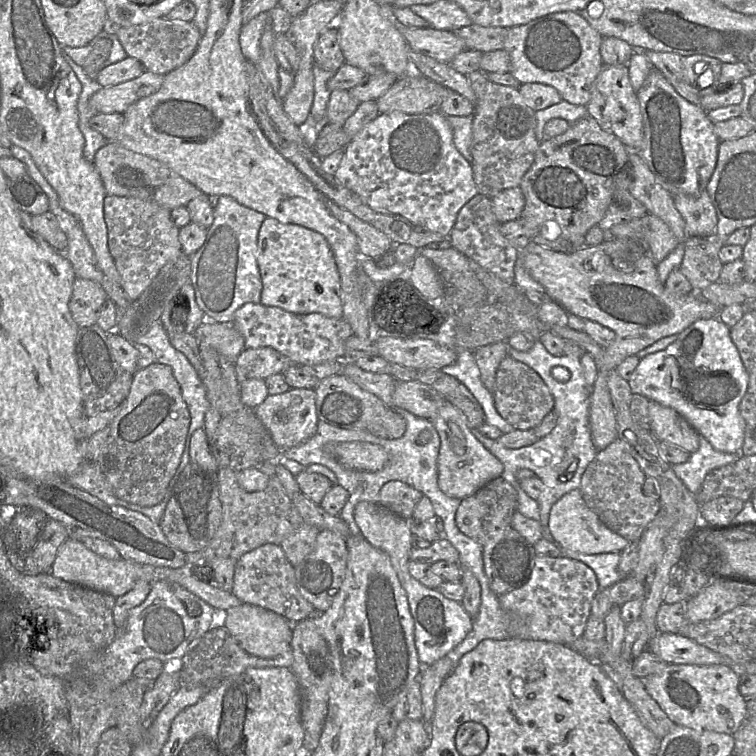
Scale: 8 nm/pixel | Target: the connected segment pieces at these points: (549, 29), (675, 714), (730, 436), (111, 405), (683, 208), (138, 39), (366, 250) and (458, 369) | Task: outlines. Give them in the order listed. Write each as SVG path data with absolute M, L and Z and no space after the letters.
M557 12L527 24L508 28L504 50L510 57L509 73L520 83L541 83L553 87L562 100L586 106L592 96L593 83L603 67L600 56L602 36L578 12Z
M671 663L660 673L641 680L650 696L679 726L733 735L747 712L746 700L739 692L739 676L727 665Z
M718 317L695 321L678 335L676 342L666 349L640 359L629 380L632 394L643 395L649 400L674 409L716 450L733 454L740 454L743 446L745 422L740 414L739 406L747 391L748 383L748 372L730 337L730 328Z
M98 324L79 327L76 356L87 417L121 407L130 393L134 374L124 371L117 362L114 349L109 342L109 333Z
M706 190L702 191L698 197L674 195L673 201L685 222L688 236L714 238L718 218Z
M158 18L141 25L120 28L116 36L128 57L137 59L145 70L166 76L186 64L196 52L202 34L191 22Z
M325 197L324 199L329 212L355 234L360 257L375 258L393 248L394 244L386 234L360 220L334 201Z
M454 346L457 351L456 361L441 369L444 374L454 377L462 383L480 403L485 413L486 423L497 427L502 434L514 429L497 411L492 393L484 386L476 365L473 352Z

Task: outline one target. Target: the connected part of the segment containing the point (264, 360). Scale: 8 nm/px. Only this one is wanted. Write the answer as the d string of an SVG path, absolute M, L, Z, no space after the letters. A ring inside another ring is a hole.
M271 347L245 349L234 362L239 382L252 378L265 380L273 374L282 374L291 365L288 357Z

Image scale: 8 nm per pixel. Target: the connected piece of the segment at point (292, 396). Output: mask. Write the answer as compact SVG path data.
M293 389L278 395L268 395L254 409L256 416L269 431L275 445L280 449L295 447L313 437L317 430L315 391L312 389Z

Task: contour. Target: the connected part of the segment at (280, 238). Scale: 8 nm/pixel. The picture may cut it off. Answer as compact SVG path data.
M266 217L257 241L256 260L262 281L260 303L279 307L294 314L320 313L329 318L343 317L340 275L333 252L325 237L308 228L296 224L283 224L275 218Z

